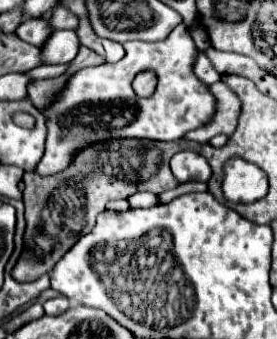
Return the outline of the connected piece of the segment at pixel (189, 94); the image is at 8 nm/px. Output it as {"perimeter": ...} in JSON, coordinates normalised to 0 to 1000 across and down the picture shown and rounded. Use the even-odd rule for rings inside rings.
{"perimeter":[[[639,74],[603,115],[567,121],[567,127],[523,127],[523,121],[458,121],[451,133],[451,168],[422,186],[372,186],[350,198],[307,198],[278,209],[271,221],[249,227],[249,245],[235,245],[227,268],[170,304],[170,316],[148,327],[170,363],[170,416],[162,416],[162,451],[148,475],[126,493],[126,510],[141,516],[199,516],[213,504],[235,504],[264,475],[285,445],[307,434],[350,428],[336,416],[386,416],[386,410],[552,410],[552,416],[639,416],[653,410],[675,386],[711,381],[740,363],[762,357],[769,327],[776,327],[776,292],[755,274],[755,257],[733,251],[697,204],[690,186],[704,180],[711,139],[675,91],[668,74]],[[545,204],[567,215],[567,263],[538,292],[509,292],[480,274],[473,239],[502,209]]]}

